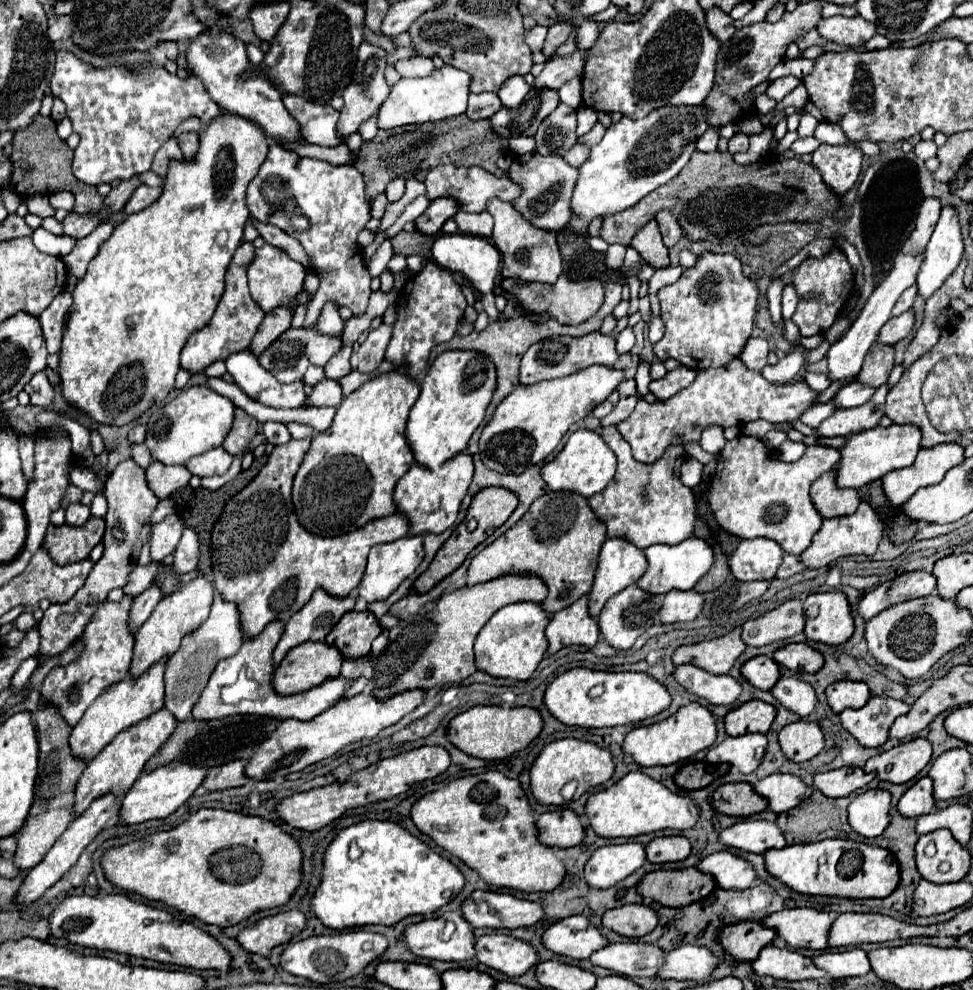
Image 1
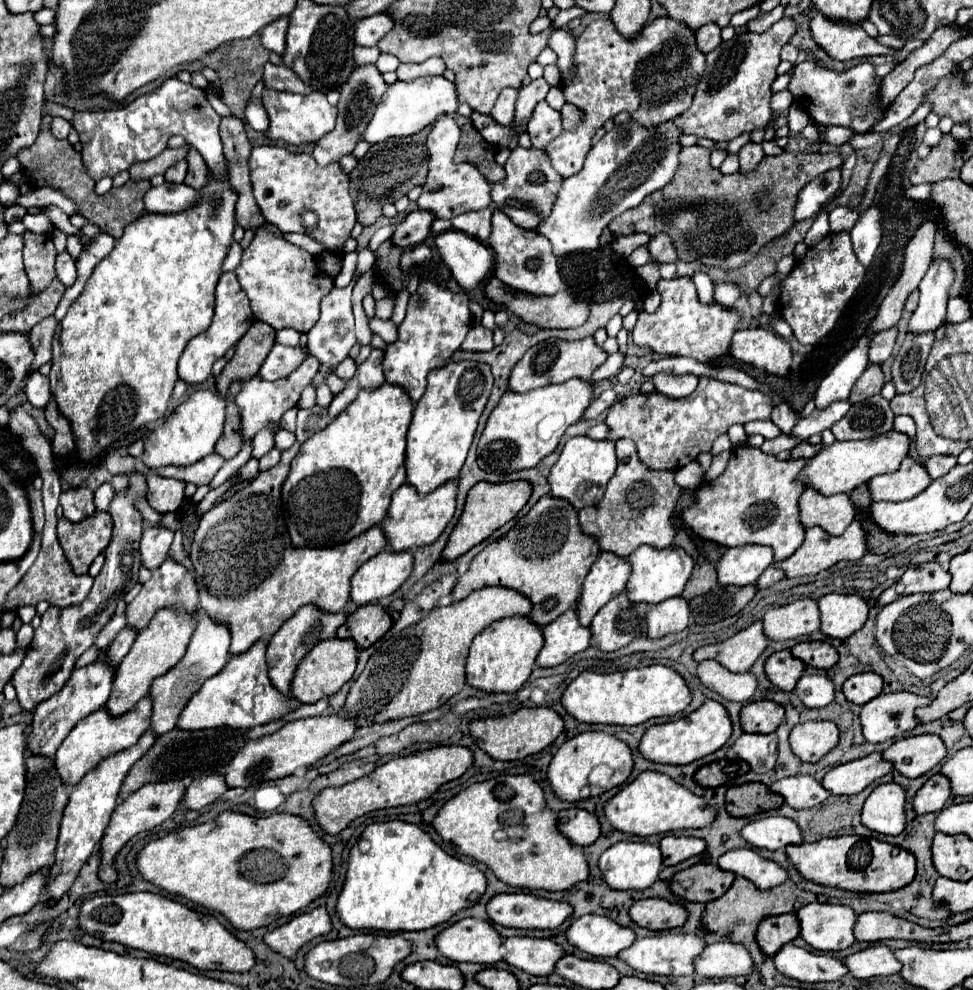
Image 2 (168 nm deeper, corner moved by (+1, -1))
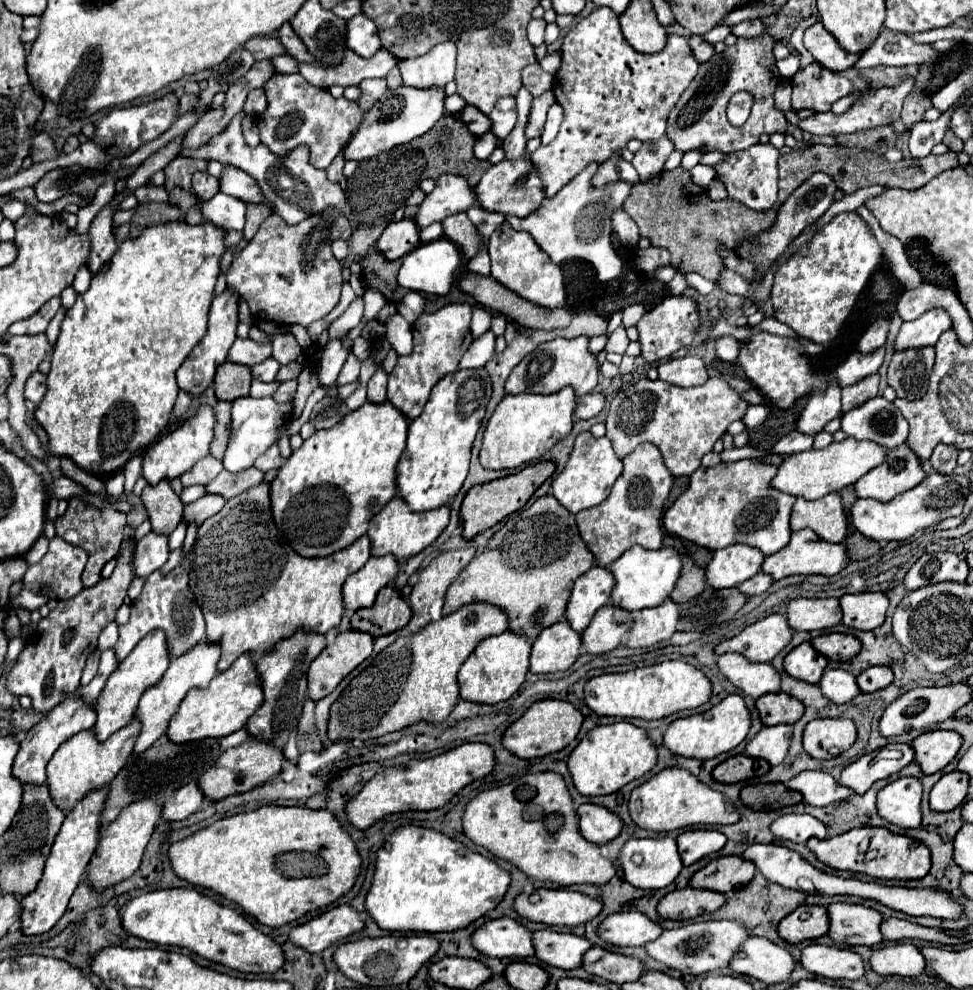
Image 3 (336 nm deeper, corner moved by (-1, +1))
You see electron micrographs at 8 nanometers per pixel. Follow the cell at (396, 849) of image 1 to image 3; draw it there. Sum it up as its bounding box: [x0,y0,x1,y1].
[366,826,510,932]

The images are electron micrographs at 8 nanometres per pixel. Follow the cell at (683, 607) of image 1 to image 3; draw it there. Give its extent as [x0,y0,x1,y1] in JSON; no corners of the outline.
[628,598,678,648]

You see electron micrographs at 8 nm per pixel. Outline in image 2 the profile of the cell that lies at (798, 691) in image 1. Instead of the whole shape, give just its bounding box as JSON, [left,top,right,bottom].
[794,674,834,708]

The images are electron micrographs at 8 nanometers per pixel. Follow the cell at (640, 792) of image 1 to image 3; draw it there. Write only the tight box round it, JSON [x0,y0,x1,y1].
[630,768,740,832]

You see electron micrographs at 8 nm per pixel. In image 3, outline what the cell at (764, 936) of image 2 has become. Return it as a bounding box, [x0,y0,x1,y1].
[778,904,830,944]

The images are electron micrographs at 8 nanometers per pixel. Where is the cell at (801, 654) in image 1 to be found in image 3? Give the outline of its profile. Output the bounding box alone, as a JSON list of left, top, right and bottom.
[812,634,862,662]

